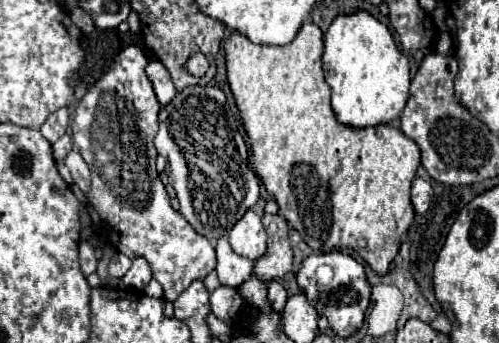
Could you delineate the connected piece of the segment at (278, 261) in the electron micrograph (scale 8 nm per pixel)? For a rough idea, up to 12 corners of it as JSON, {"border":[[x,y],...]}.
{"border":[[265,214],[267,252],[255,276],[269,286],[293,268],[289,226],[281,214]]}

